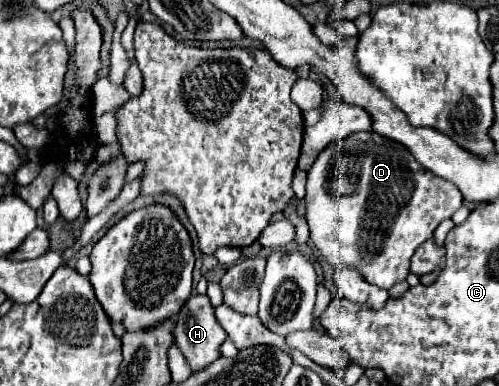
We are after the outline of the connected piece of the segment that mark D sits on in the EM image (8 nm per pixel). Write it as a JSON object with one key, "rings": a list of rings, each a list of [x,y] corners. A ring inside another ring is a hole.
{"rings":[[[374,132],[352,134],[350,140],[342,138],[320,150],[310,164],[306,184],[306,222],[310,238],[316,250],[336,268],[354,268],[368,282],[388,290],[392,284],[404,280],[410,272],[410,256],[414,250],[432,238],[436,226],[450,218],[462,204],[462,192],[444,178],[430,174],[424,166],[418,166],[410,150],[398,142],[380,138]]]}

